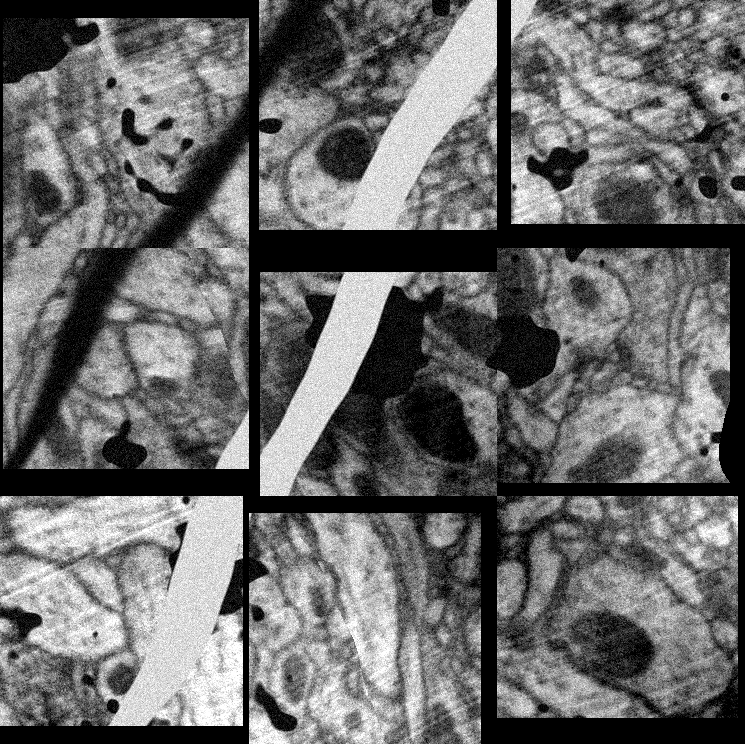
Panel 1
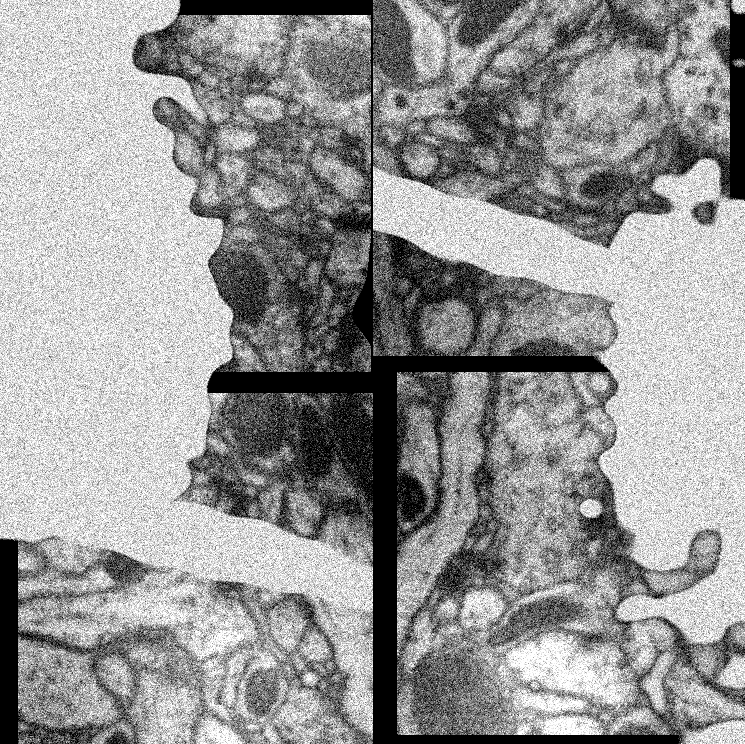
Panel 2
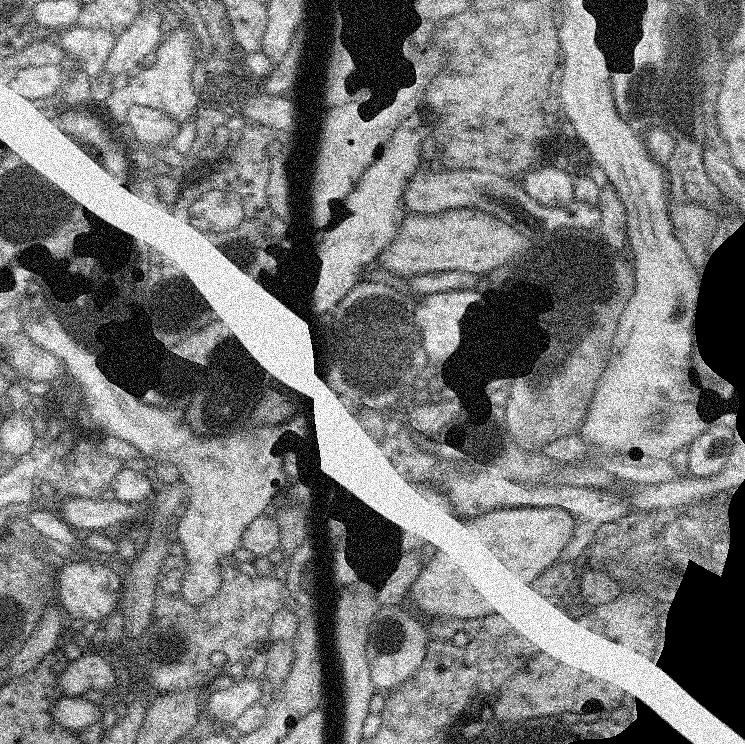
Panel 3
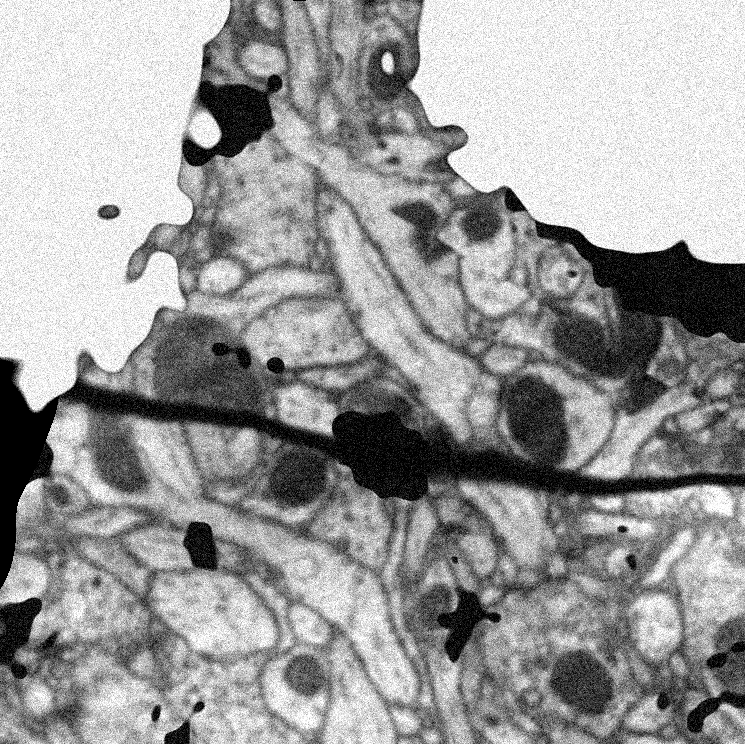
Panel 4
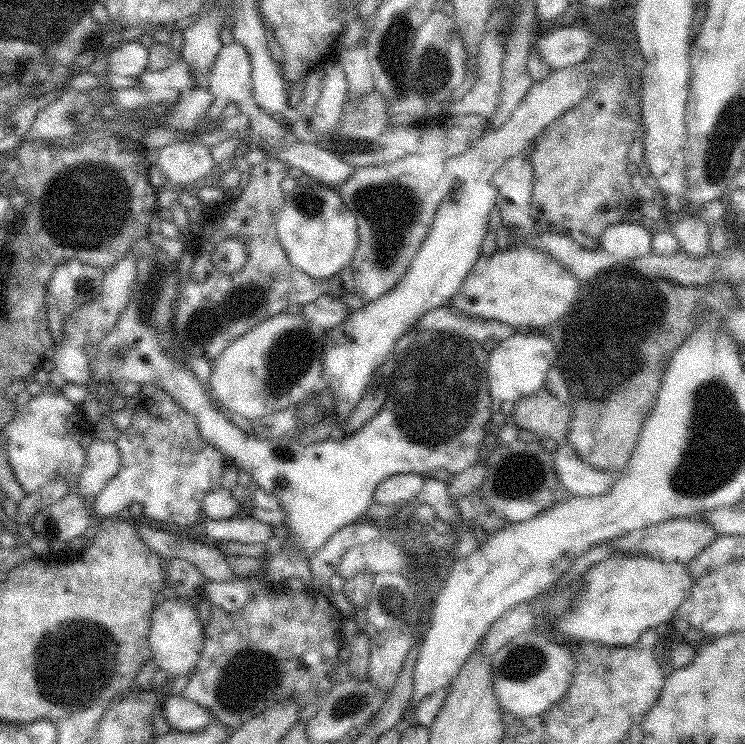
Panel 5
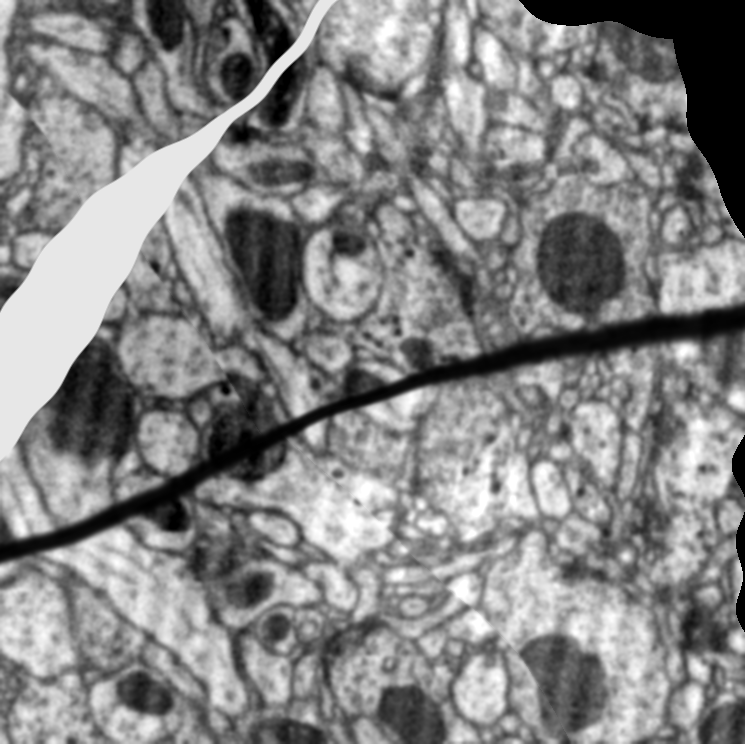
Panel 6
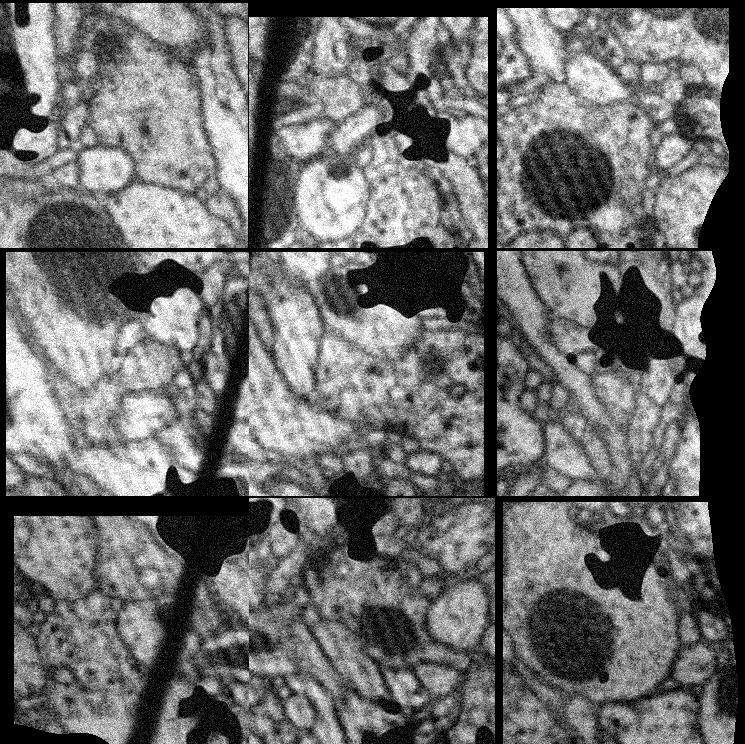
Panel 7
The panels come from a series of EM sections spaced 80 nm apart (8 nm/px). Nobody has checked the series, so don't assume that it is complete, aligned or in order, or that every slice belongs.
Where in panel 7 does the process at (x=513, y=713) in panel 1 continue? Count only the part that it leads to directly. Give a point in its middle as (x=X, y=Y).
(x=440, y=680)

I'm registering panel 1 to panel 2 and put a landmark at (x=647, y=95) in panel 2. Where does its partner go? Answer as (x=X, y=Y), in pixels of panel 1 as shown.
(x=651, y=435)

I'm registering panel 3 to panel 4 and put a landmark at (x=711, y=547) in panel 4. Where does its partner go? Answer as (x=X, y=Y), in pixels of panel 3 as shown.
(x=23, y=527)

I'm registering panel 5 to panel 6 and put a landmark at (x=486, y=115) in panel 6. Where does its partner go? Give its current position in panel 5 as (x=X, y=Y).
(x=217, y=76)

